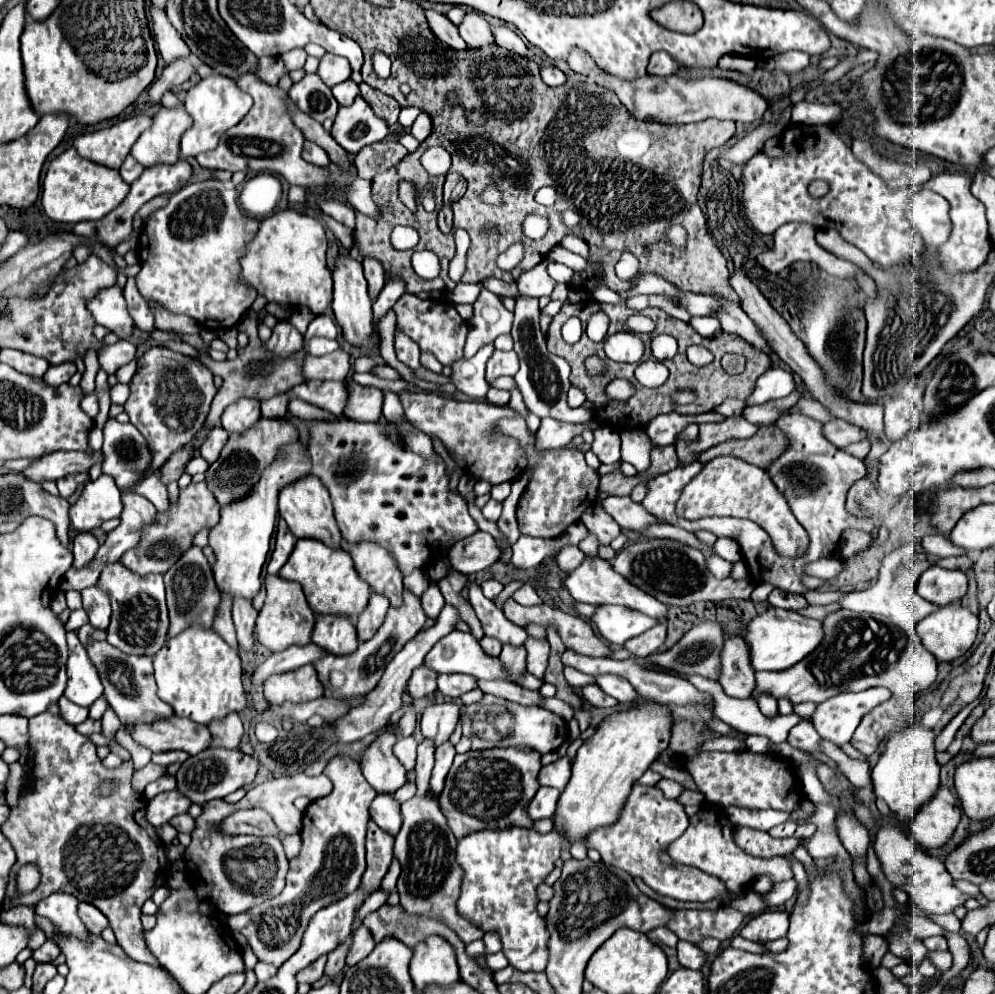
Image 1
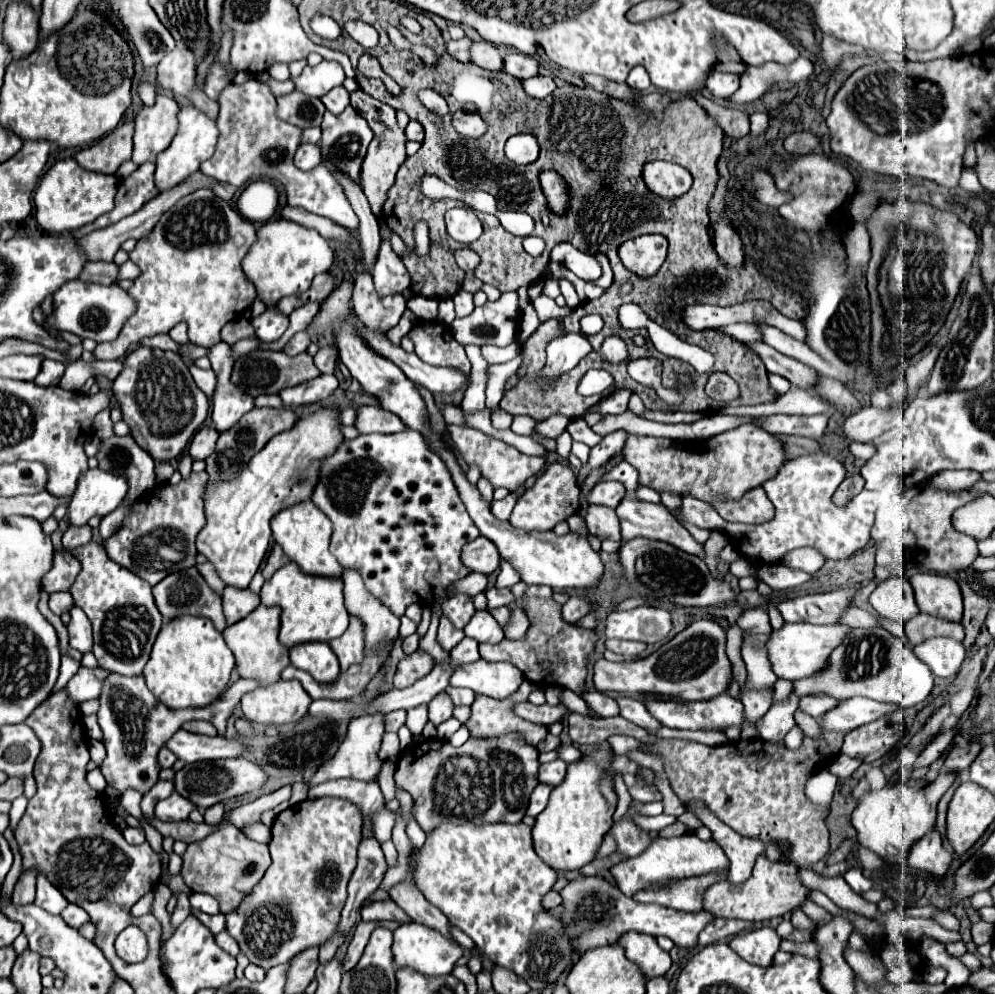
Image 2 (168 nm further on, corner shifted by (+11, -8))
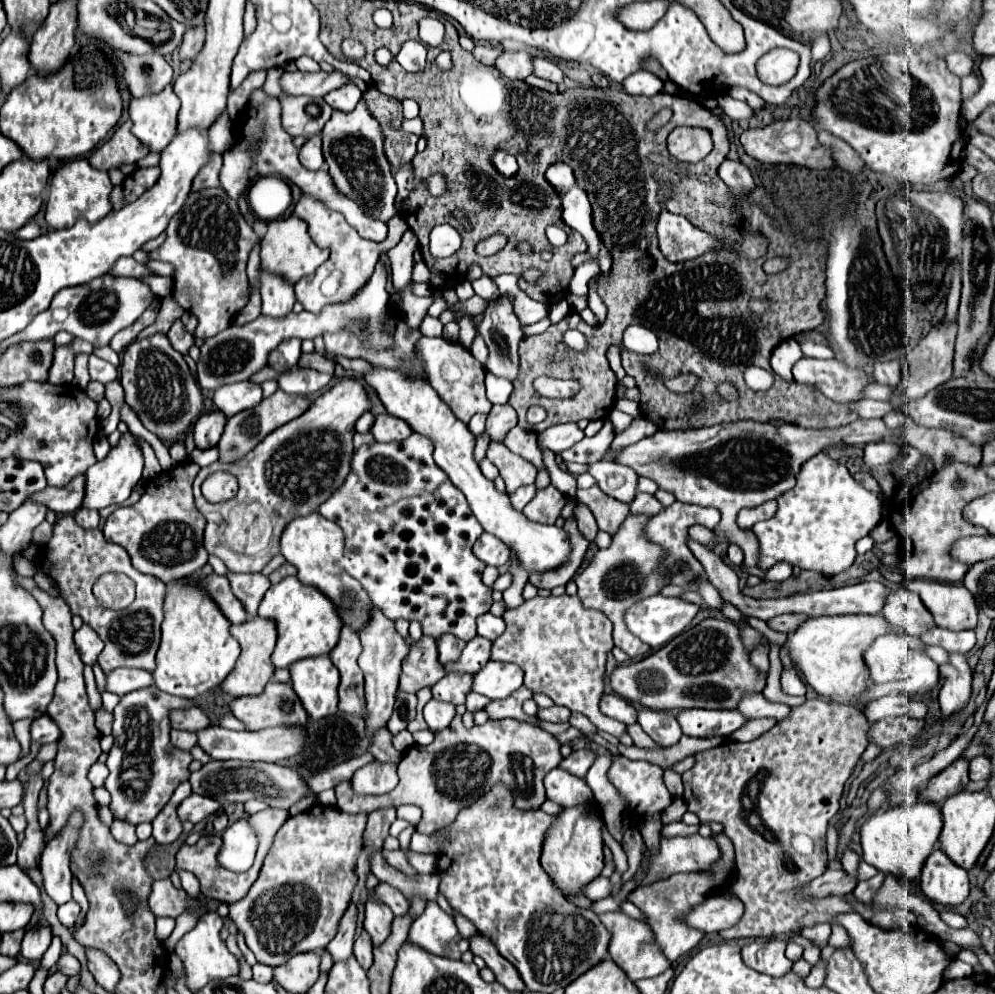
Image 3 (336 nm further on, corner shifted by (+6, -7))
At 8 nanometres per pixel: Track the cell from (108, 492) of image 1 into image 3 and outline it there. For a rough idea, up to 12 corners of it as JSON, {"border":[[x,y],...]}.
{"border":[[124,433],[108,457],[86,471],[82,507],[124,503],[144,459]]}

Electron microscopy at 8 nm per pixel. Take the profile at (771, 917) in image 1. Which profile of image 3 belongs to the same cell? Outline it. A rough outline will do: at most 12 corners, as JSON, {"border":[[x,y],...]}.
{"border":[[782,939],[742,947],[748,967],[780,977],[792,969]]}

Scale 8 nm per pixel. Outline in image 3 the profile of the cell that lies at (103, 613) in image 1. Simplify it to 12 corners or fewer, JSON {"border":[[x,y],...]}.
{"border":[[86,623],[74,633],[82,661],[96,663],[104,647],[98,633]]}

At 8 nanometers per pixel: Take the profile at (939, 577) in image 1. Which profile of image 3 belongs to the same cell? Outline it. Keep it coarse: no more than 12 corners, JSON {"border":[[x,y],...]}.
{"border":[[908,579],[936,625],[976,627],[976,601],[962,583]]}

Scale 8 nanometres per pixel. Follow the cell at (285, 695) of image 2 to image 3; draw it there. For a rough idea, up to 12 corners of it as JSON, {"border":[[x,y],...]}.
{"border":[[270,681],[260,695],[236,697],[234,717],[248,731],[304,725],[292,685]]}

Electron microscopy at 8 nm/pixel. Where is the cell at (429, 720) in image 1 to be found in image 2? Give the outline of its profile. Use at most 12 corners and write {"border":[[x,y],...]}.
{"border":[[443,690],[429,702],[429,720],[439,726],[453,716],[453,702]]}

